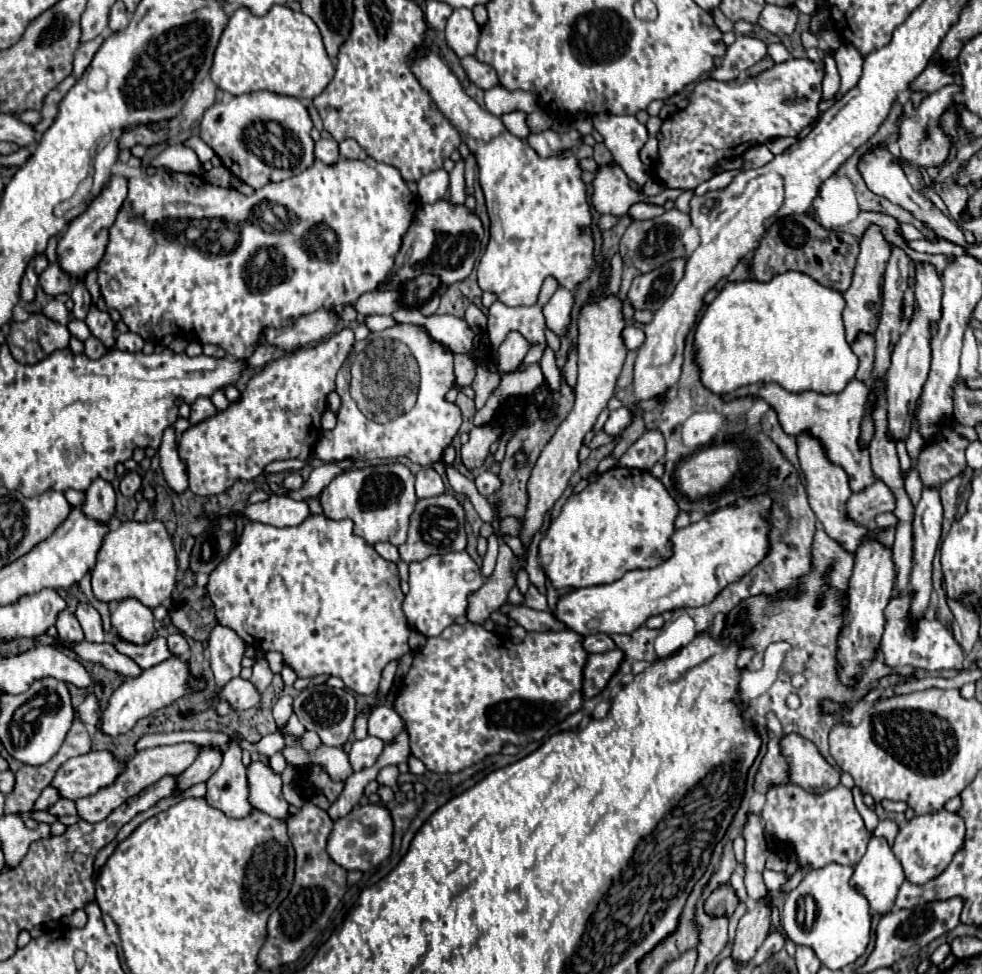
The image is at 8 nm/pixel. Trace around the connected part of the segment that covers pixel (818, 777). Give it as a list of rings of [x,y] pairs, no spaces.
[[[788,733],[780,739],[780,747],[788,759],[788,777],[792,783],[812,793],[824,793],[840,783],[840,771],[826,763],[812,741]]]

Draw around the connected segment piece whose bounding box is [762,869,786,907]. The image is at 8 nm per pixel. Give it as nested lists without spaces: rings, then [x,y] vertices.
[[[764,869],[764,871],[762,871],[762,879],[764,879],[768,891],[774,895],[776,907],[782,907],[782,897],[784,897],[784,893],[780,893],[780,887],[782,887],[782,883],[786,881],[786,875],[784,875],[784,873],[770,871],[770,869]]]

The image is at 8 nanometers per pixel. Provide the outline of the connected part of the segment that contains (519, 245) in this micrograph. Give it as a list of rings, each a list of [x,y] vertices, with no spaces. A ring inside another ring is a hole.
[[[416,47],[408,55],[408,67],[412,69],[414,77],[420,81],[420,85],[428,91],[434,105],[444,113],[444,117],[460,131],[462,141],[476,153],[478,159],[478,173],[480,173],[480,185],[486,197],[486,207],[490,215],[490,243],[488,249],[478,265],[478,285],[482,291],[492,291],[498,295],[498,301],[516,307],[516,305],[536,305],[538,293],[542,287],[542,281],[552,275],[558,279],[558,291],[554,297],[544,305],[542,313],[546,319],[546,325],[556,333],[564,333],[570,323],[570,311],[574,305],[574,291],[576,285],[588,277],[592,255],[594,255],[594,239],[590,233],[592,225],[592,213],[590,205],[586,201],[586,185],[582,183],[580,175],[582,169],[578,167],[578,159],[572,151],[568,151],[562,157],[548,157],[540,159],[536,151],[520,137],[514,137],[506,127],[502,125],[500,117],[494,117],[486,109],[482,109],[474,99],[470,99],[458,77],[450,71],[442,55],[426,47]]]

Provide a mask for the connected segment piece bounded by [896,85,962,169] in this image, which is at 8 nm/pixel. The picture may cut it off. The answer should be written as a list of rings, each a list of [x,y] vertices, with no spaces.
[[[946,85],[940,91],[934,91],[922,99],[922,103],[916,107],[916,119],[904,119],[900,123],[898,131],[898,147],[900,147],[900,159],[916,169],[928,169],[928,167],[940,167],[946,163],[946,157],[950,153],[952,139],[942,131],[940,117],[954,105],[954,95],[960,93],[960,85]]]

